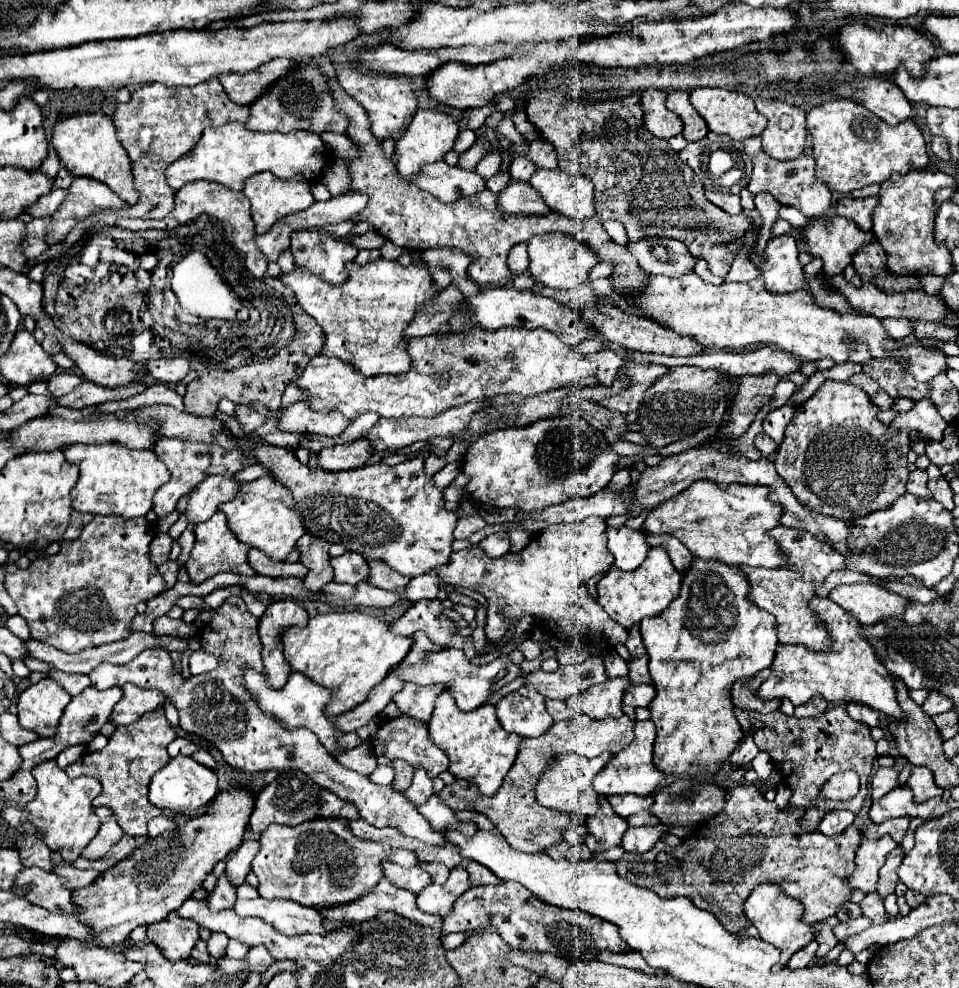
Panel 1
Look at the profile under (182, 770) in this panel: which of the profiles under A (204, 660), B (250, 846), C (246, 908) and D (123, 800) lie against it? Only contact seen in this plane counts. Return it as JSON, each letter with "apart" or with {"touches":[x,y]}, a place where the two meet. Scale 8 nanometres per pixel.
{"A":"apart","B":"apart","C":"apart","D":{"touches":[149,786]}}

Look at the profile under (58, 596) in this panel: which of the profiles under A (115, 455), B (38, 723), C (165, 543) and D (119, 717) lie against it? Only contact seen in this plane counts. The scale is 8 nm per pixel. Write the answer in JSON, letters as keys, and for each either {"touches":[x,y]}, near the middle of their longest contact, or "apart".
{"A":{"touches":[119,515]},"B":"apart","C":{"touches":[149,552]},"D":"apart"}

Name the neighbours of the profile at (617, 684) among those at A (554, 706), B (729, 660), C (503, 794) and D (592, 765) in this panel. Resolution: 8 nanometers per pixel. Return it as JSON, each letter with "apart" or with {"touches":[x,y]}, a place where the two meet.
{"A":{"touches":[571,706]},"B":"apart","C":{"touches":[598,718]},"D":"apart"}

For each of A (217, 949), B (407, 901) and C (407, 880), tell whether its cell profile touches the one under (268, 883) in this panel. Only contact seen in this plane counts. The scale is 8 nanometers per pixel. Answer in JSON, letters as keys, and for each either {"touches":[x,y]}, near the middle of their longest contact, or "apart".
{"A":"apart","B":{"touches":[356,899]},"C":{"touches":[395,863]}}

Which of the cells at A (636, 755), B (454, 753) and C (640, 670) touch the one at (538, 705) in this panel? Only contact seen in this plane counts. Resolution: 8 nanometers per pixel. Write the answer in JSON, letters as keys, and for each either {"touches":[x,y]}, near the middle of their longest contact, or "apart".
{"A":"apart","B":{"touches":[503,727]},"C":"apart"}

